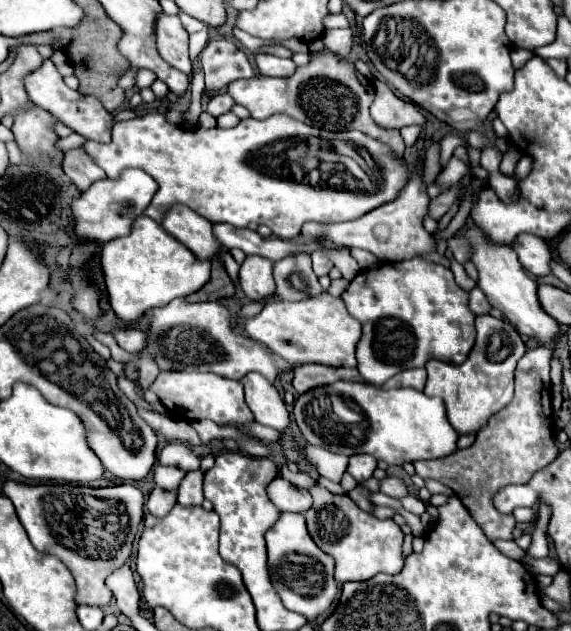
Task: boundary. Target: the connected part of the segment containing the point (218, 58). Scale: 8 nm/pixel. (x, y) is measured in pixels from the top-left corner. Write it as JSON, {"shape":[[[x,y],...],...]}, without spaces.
{"shape":[[[209,41],[199,59],[205,73],[205,89],[219,91],[237,79],[255,77],[255,67],[233,41]]]}

